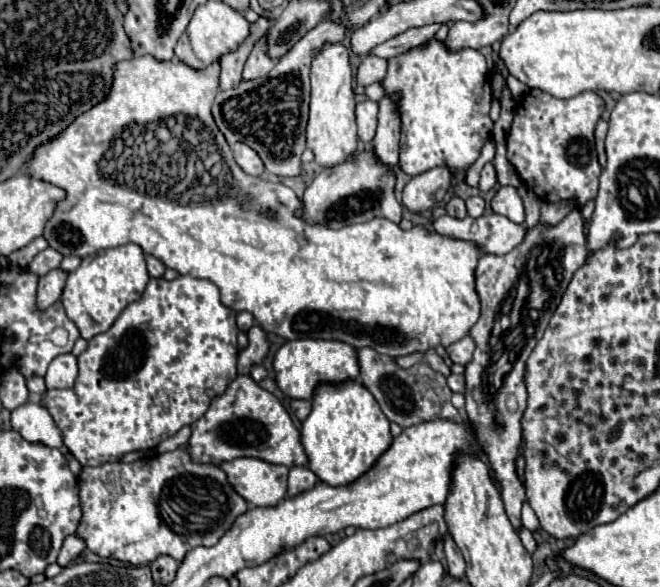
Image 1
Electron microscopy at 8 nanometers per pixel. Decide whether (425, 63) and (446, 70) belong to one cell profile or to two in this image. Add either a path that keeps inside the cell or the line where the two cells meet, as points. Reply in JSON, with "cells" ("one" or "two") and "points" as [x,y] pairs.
{"cells":"one","points":[[435,69]]}

